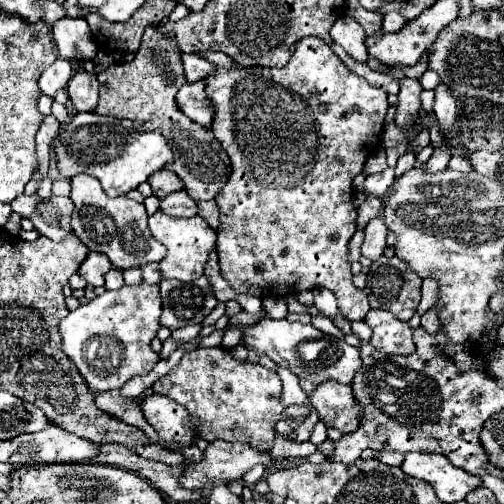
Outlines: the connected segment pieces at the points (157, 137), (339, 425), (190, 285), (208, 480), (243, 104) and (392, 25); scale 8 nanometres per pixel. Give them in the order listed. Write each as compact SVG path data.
M78 112L72 122L64 124L58 130L58 136L54 138L54 154L56 154L56 164L58 164L58 172L64 178L74 178L76 174L90 174L94 178L100 180L104 192L108 196L124 196L130 190L134 190L138 184L146 182L150 174L154 174L156 170L162 170L166 162L174 160L174 154L166 142L166 138L162 134L154 132L144 132L138 134L134 130L134 122L132 120L120 120L116 116L98 116L94 112Z
M328 380L320 384L308 398L318 410L320 420L324 420L328 428L336 428L340 432L354 432L360 426L362 406L354 400L352 388L348 384Z
M206 276L192 282L166 278L160 282L160 294L164 308L160 324L168 328L200 324L218 304Z
M214 440L206 448L206 456L202 462L186 464L186 472L182 476L184 488L208 488L212 482L232 482L240 480L252 466L262 464L264 468L270 468L274 460L270 458L270 452L252 450L252 446L242 442L224 442Z
M308 36L308 38L302 38L296 44L294 54L284 68L236 68L236 70L218 68L216 76L208 78L208 96L212 98L214 110L216 110L212 132L218 138L218 142L222 144L222 148L226 150L226 154L230 156L230 162L232 162L230 180L226 182L226 186L216 196L216 204L220 208L220 226L218 226L216 246L218 246L218 266L220 266L222 278L238 294L246 294L248 286L256 286L260 290L262 298L264 296L284 298L288 294L298 294L302 290L312 290L316 286L324 286L330 292L334 292L340 312L350 322L352 320L364 320L366 312L370 310L368 298L366 298L364 290L354 288L350 262L346 260L348 242L356 232L356 224L354 224L356 222L356 208L352 206L352 180L354 180L354 176L358 176L362 172L364 162L368 158L368 152L374 154L378 150L378 134L382 132L382 122L386 118L386 108L388 108L388 100L386 100L384 90L374 88L368 82L364 82L364 78L352 74L324 40L320 40L316 36Z
M388 12L388 14L384 14L382 30L384 32L396 32L396 30L404 28L404 24L406 24L406 18L400 16L400 12Z

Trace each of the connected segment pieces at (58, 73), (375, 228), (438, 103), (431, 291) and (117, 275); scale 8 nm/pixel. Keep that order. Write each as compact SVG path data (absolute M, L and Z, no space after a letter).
M58 56L56 62L44 70L38 84L46 96L54 96L58 90L66 88L70 78L72 78L72 64L66 58Z
M372 218L364 228L364 242L360 246L362 256L370 260L378 260L386 248L386 224L382 224L382 218Z
M438 84L434 88L434 116L438 118L442 128L450 128L456 124L456 100L452 98L450 90L446 84Z
M426 278L422 284L422 300L418 304L418 314L422 316L424 312L428 312L438 300L438 282L432 278Z
M112 268L112 270L106 274L106 288L108 288L108 290L118 290L122 284L124 284L122 270Z

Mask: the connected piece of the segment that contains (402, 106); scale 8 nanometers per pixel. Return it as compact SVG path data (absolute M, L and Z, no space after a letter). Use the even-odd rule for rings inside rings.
M400 78L400 92L398 92L398 104L396 104L396 124L406 132L406 128L412 126L420 112L420 92L422 86L418 80L412 78Z

